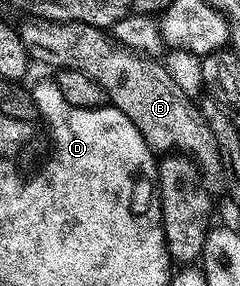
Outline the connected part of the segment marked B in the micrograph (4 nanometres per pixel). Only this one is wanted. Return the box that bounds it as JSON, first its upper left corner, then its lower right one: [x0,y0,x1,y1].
[21,18,224,189]

